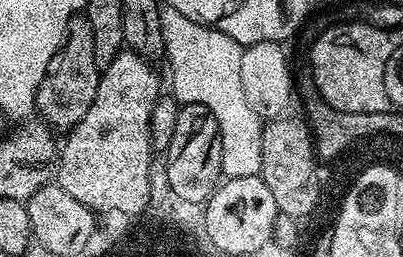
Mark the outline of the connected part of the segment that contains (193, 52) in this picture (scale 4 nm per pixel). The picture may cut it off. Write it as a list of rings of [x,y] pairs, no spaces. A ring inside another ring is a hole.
[[[197,26],[193,35],[176,31],[172,40],[167,40],[168,61],[172,69],[172,91],[181,104],[201,103],[212,107],[220,118],[224,138],[222,143],[221,172],[227,178],[258,175],[262,163],[262,135],[257,135],[256,119],[244,103],[238,83],[238,54],[243,53],[243,44],[215,28]]]

